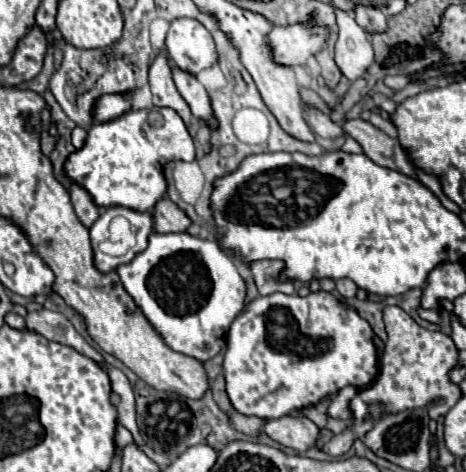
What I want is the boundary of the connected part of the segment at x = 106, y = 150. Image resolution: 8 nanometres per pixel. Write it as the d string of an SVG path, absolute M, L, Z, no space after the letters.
M157 109L163 125L149 125L149 111L127 111L121 119L95 123L83 149L69 155L65 171L73 183L83 185L99 207L123 205L135 211L151 211L167 193L163 167L169 161L195 161L195 141L173 109Z

